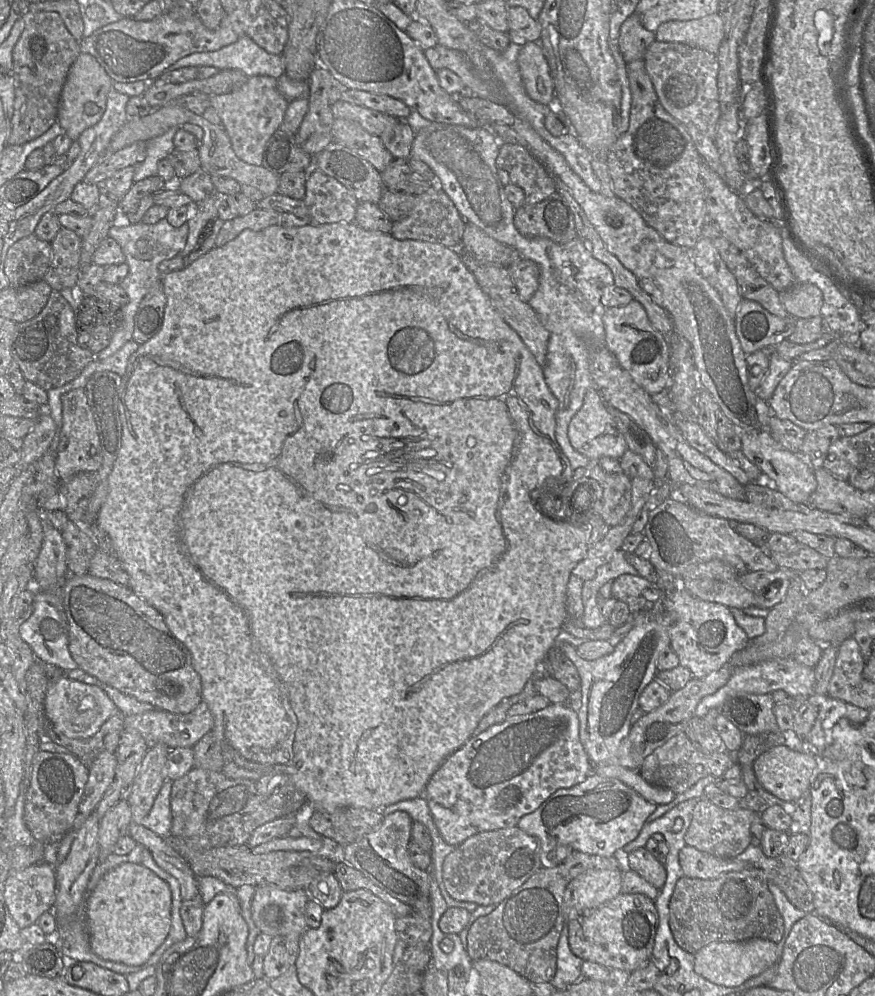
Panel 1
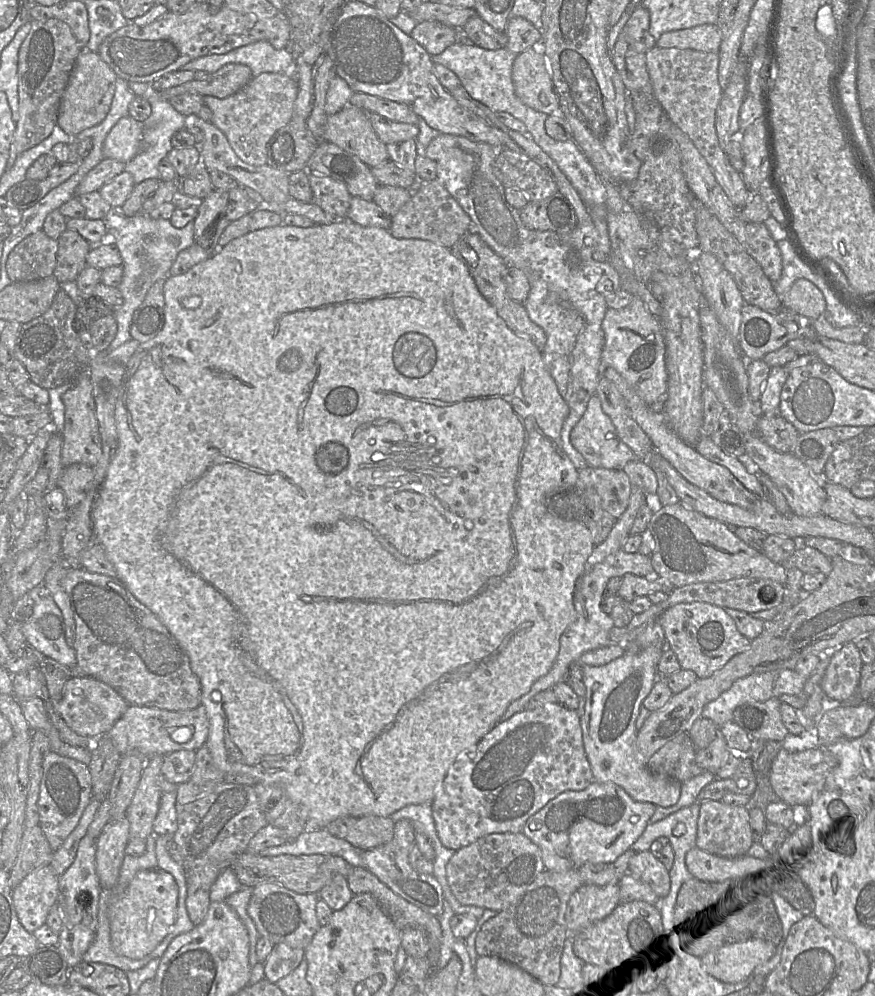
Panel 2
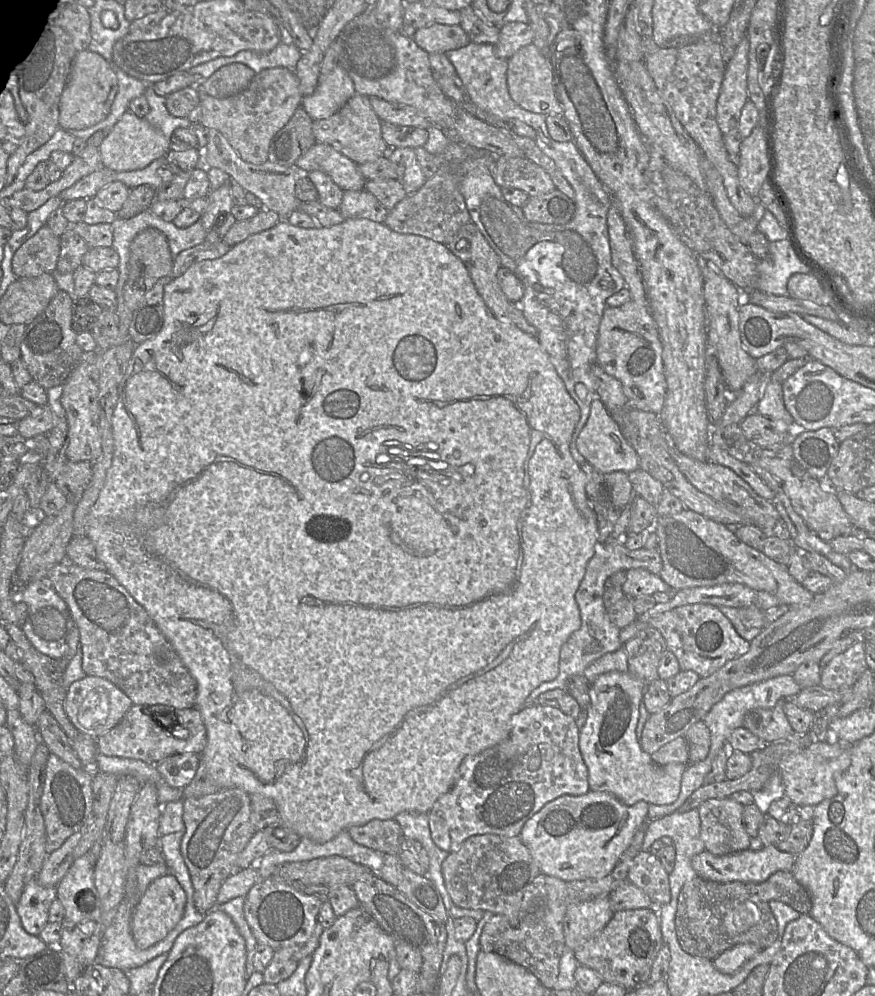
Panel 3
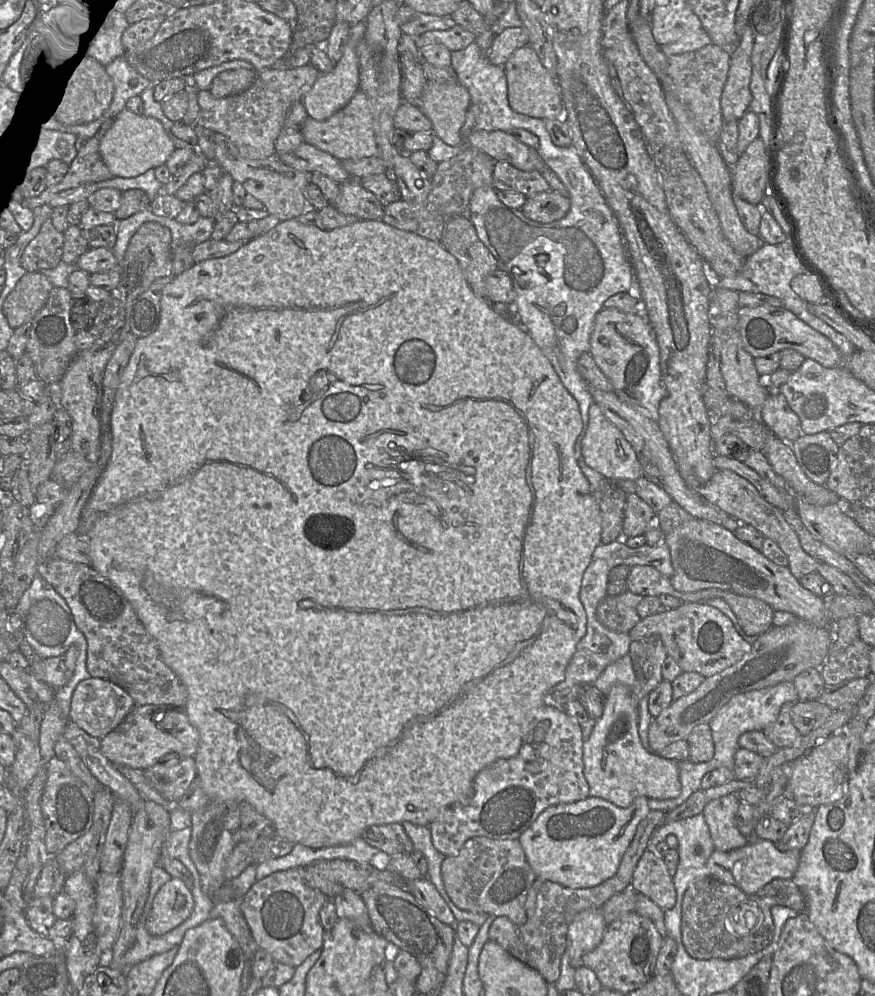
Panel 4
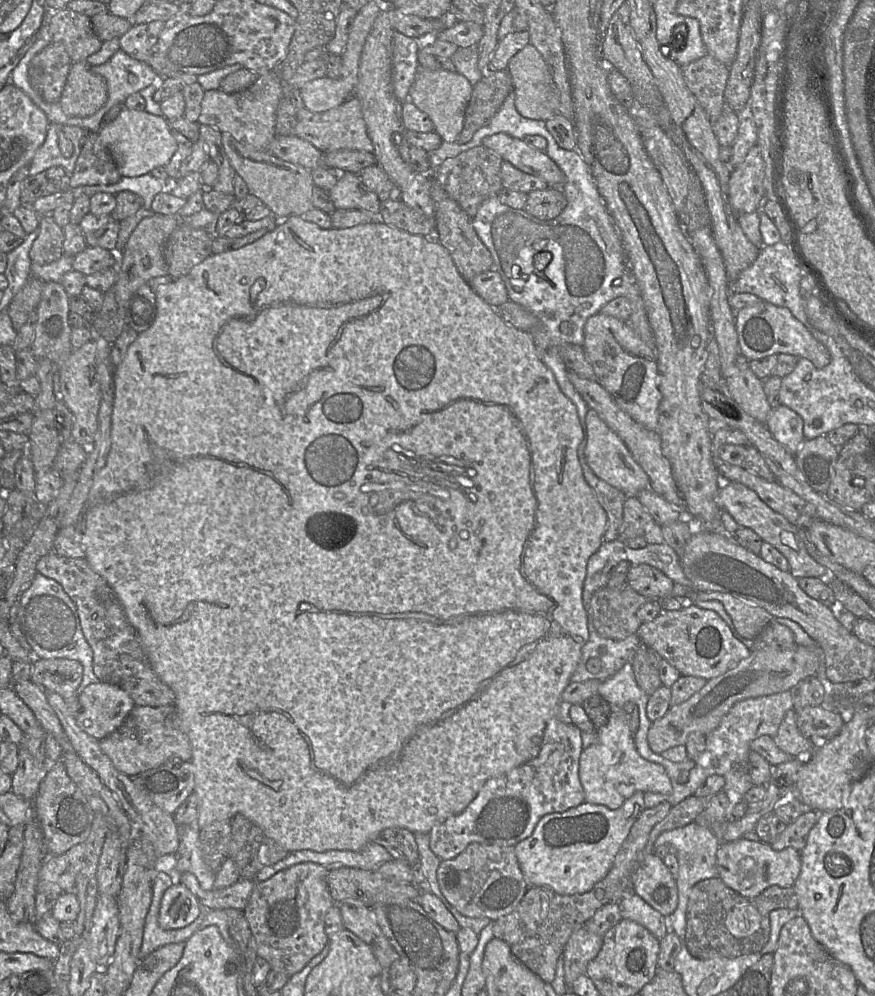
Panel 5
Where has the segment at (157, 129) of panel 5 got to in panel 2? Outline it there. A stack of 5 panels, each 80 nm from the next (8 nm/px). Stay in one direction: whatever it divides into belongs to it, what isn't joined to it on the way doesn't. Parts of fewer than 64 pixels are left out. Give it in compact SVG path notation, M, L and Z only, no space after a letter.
M131 116L121 118L111 129L103 144L104 158L124 163L131 161L141 150L144 125Z

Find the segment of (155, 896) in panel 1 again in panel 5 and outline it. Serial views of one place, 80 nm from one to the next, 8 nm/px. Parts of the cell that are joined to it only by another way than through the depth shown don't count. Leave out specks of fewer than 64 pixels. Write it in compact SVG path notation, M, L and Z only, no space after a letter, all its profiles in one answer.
M175 881L161 900L158 923L164 930L183 928L200 914L202 906L195 895L182 883Z

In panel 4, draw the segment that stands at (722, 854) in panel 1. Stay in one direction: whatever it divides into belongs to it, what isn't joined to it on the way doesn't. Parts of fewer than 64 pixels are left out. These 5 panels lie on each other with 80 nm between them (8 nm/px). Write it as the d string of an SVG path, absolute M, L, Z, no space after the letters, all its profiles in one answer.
M729 794L710 801L703 809L702 814L716 850L727 852L750 842L736 825L739 804L736 794Z

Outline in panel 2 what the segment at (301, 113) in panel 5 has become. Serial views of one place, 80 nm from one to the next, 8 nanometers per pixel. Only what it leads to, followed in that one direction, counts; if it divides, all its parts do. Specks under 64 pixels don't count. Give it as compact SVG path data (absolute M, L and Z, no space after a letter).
M350 104L328 116L322 141L336 144L370 168L389 160L387 145L375 133L368 112Z

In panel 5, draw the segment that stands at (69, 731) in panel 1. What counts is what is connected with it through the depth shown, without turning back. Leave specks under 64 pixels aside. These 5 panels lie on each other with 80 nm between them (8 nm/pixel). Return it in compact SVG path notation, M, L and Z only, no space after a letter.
M102 681L93 683L78 698L76 723L89 736L103 740L123 724L135 706L120 687Z

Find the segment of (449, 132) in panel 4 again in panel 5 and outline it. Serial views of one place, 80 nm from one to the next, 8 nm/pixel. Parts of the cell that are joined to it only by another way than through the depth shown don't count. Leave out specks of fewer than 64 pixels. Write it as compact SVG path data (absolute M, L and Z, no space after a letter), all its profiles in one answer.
M419 66L409 91L408 100L431 119L434 124L433 131L440 136L442 142L453 143L463 128L471 92L471 83L458 72L430 70Z

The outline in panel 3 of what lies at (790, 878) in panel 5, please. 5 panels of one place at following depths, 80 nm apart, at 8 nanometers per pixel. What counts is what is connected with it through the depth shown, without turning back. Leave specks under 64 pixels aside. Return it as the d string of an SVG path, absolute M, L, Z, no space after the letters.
M764 846L759 851L750 849L722 856L714 855L707 850L695 855L691 865L697 875L703 879L729 883L733 881L761 883L778 871L791 871L798 855L780 851L776 846Z

